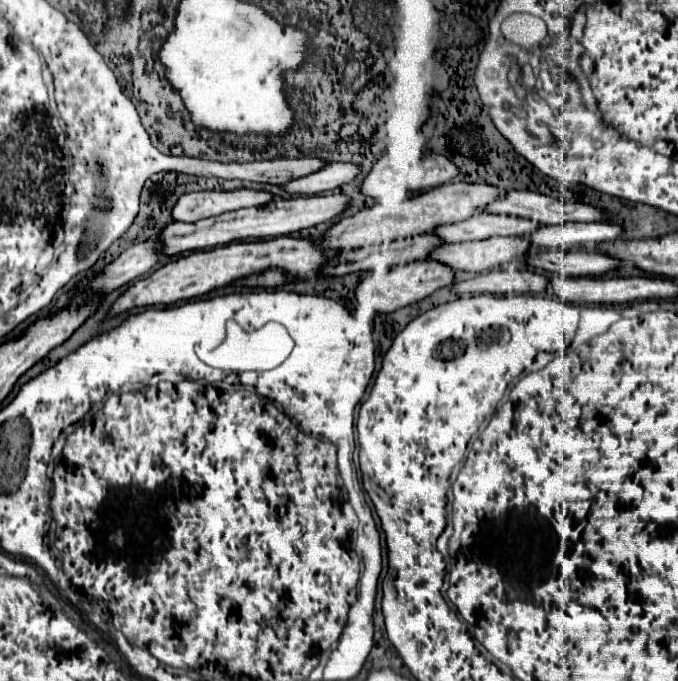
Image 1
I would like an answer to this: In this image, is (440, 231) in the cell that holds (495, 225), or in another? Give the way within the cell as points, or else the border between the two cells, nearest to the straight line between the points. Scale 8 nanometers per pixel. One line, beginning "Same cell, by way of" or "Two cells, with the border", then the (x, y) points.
Same cell, by way of (468, 226)

